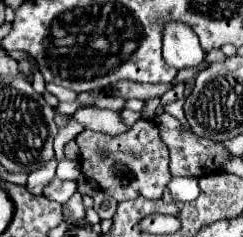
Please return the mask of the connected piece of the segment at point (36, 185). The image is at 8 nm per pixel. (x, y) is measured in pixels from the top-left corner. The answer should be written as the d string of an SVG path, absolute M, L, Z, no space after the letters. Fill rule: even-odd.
M53 156L49 162L45 162L39 170L29 174L29 182L27 182L27 190L31 190L33 194L41 194L45 184L51 180L51 176L55 176L55 168L57 168L57 158Z

